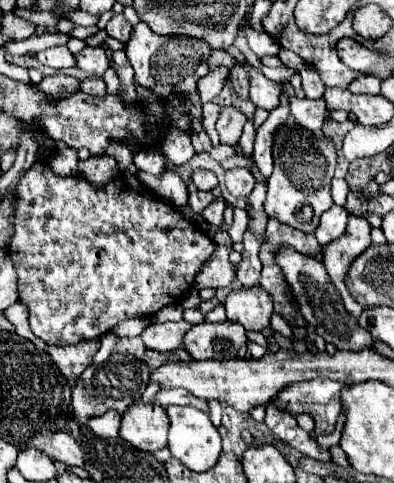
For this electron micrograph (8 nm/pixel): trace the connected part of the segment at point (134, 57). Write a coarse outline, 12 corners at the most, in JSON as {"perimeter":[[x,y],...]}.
{"perimeter":[[133,25],[135,81],[161,99],[201,105],[211,47]]}

